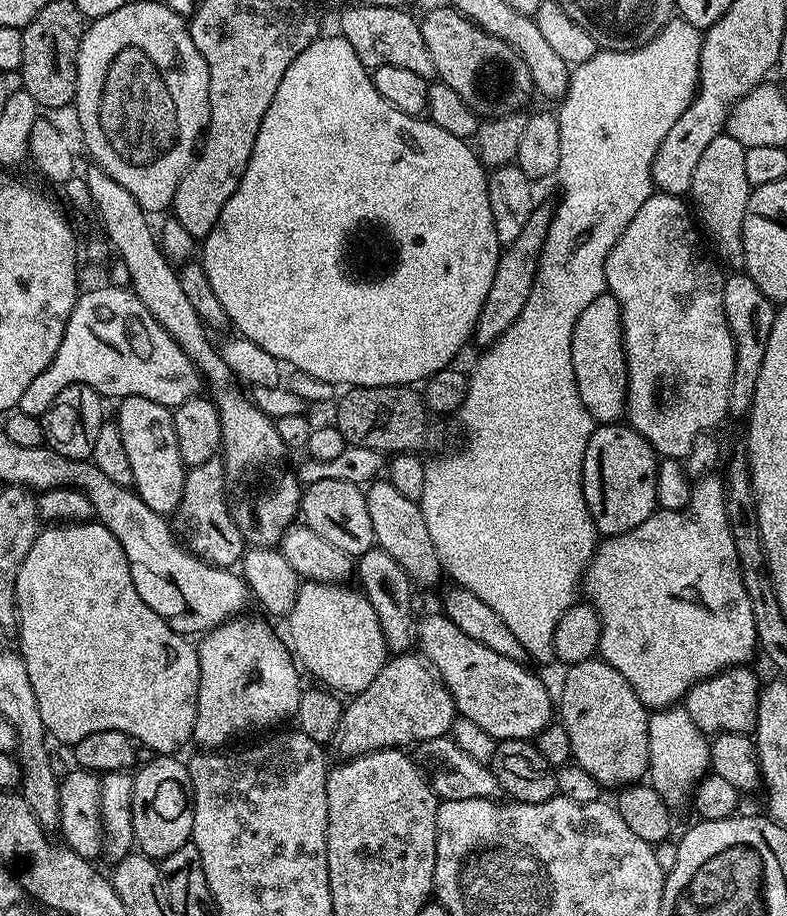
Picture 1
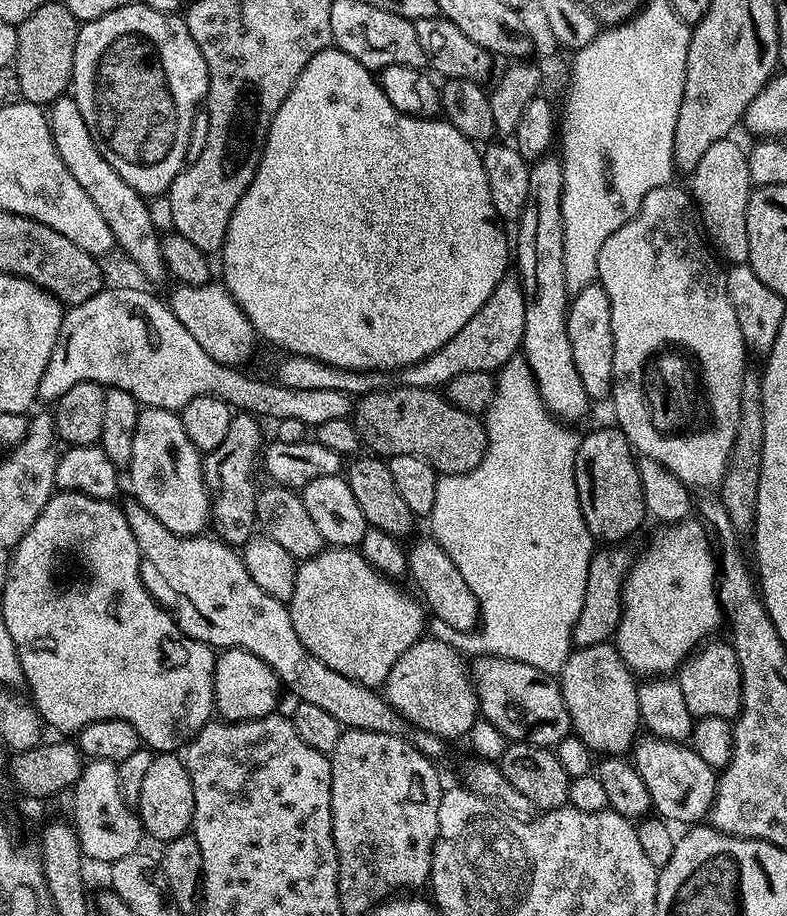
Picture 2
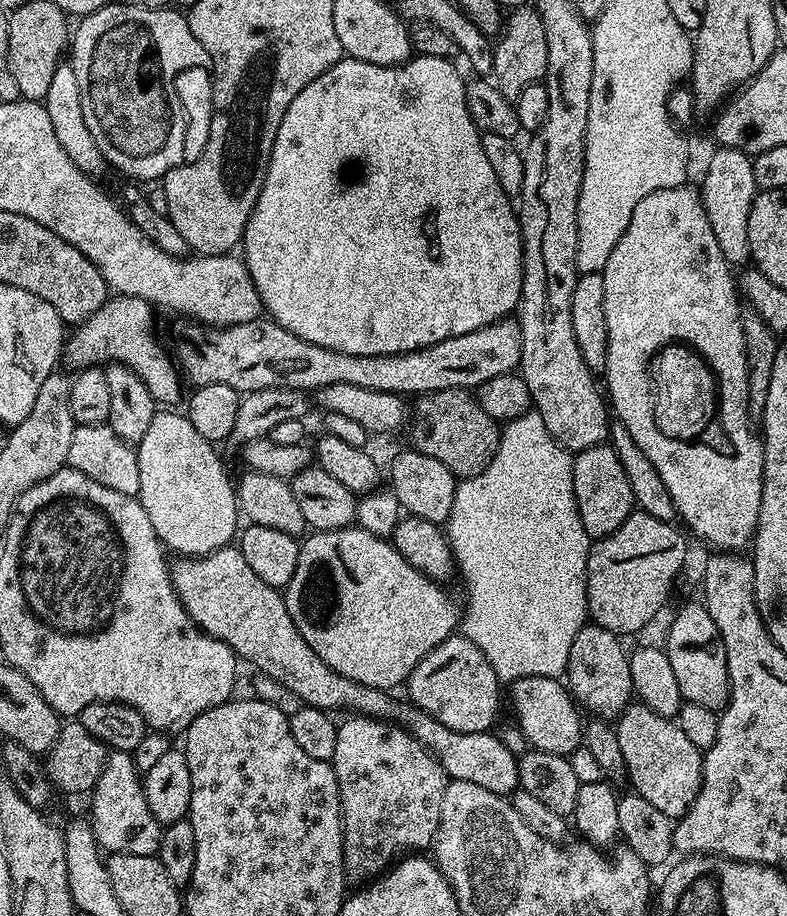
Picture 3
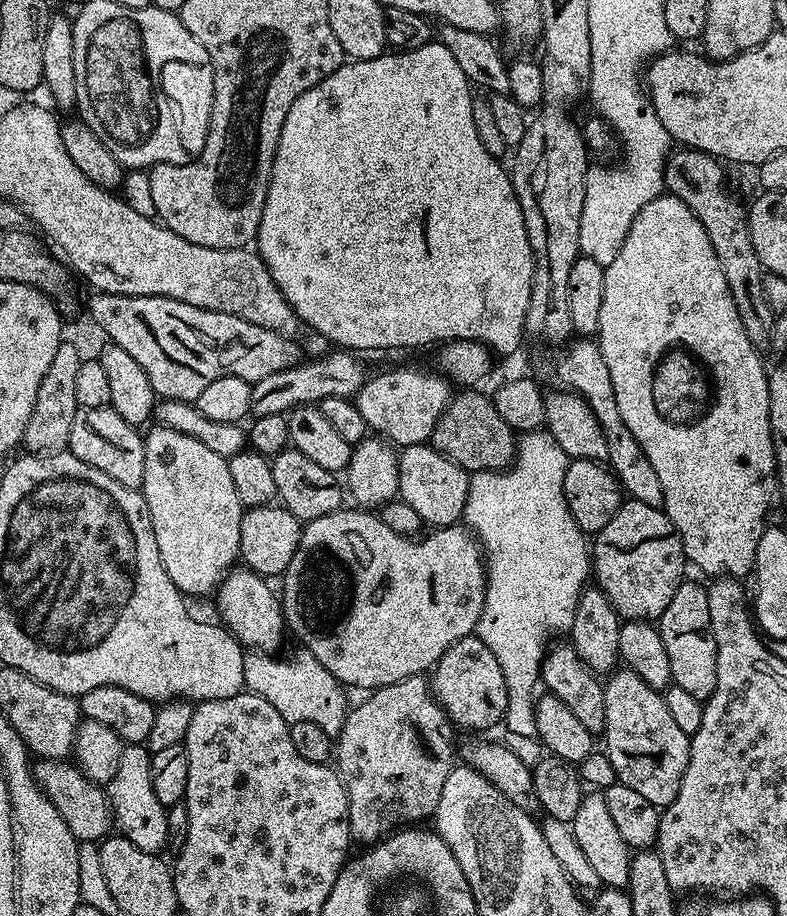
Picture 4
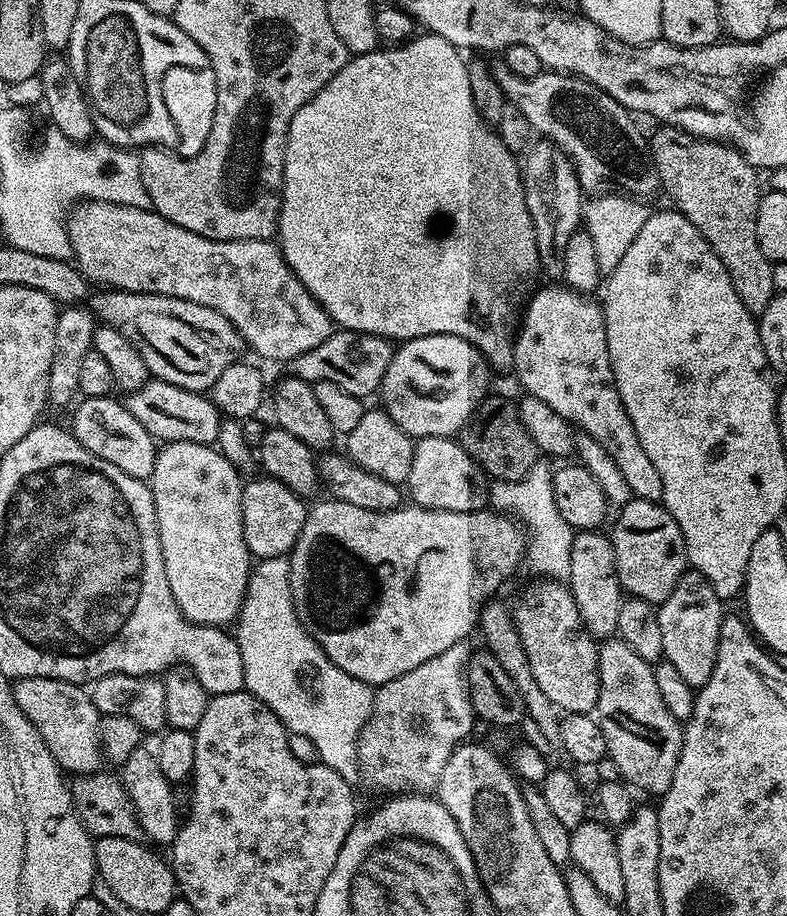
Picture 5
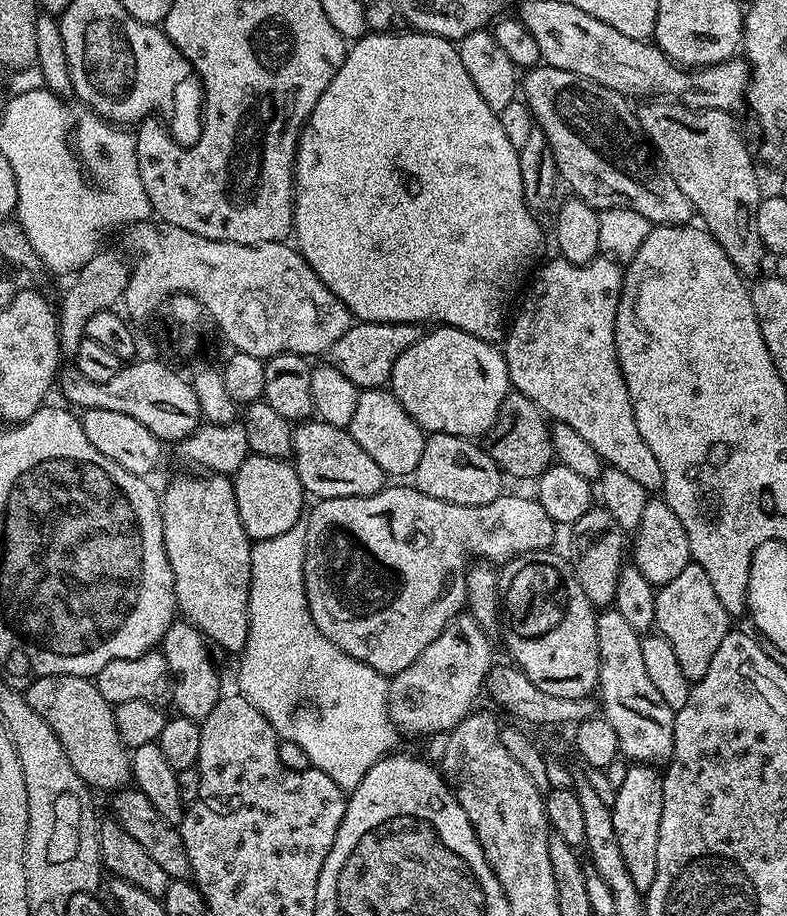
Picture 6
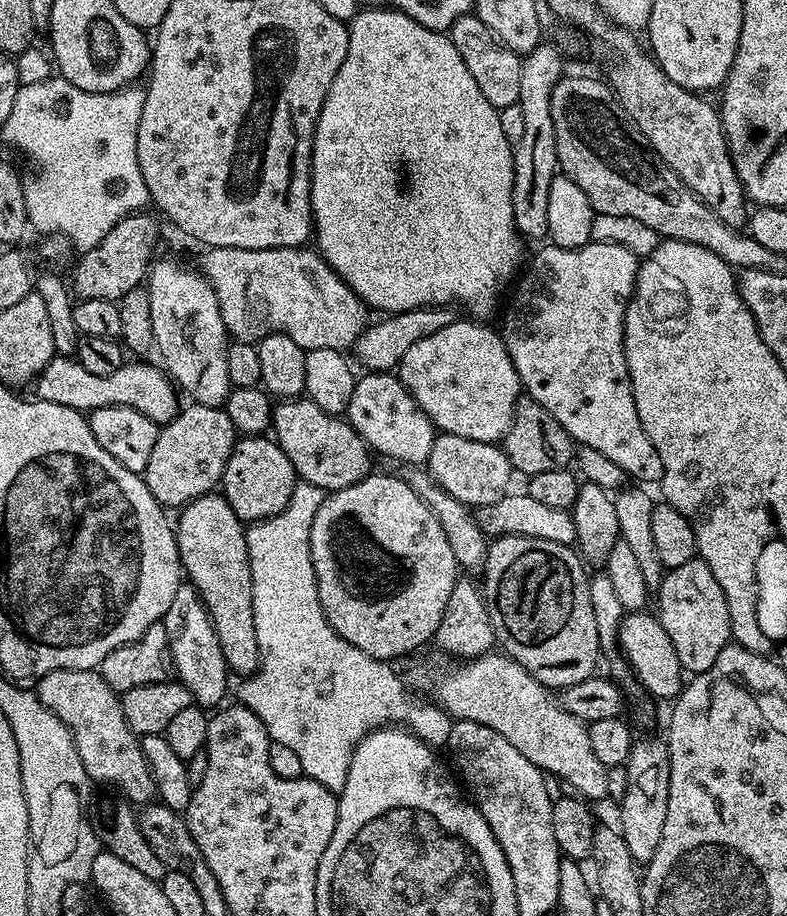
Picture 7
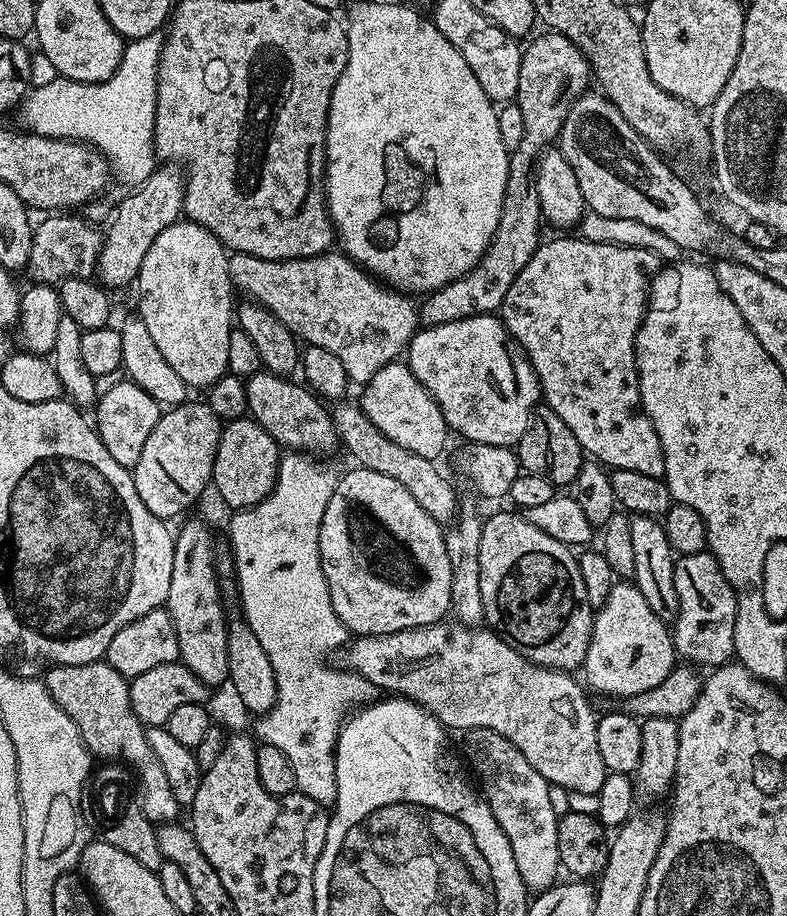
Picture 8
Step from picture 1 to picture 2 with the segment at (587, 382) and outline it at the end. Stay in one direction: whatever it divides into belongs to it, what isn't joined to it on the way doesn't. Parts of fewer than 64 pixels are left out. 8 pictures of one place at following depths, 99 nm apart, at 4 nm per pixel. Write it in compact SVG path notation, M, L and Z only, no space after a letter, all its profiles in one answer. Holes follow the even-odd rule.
M598 282L587 284L571 297L568 305L568 336L572 343L574 366L586 394L598 402L612 390L614 374L614 334L610 320L610 298Z

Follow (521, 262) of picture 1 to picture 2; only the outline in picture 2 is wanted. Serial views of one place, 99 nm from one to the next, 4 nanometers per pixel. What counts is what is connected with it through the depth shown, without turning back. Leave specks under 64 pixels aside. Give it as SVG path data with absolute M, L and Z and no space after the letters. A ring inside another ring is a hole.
M512 274L504 276L502 282L498 282L494 294L490 294L490 298L482 304L478 314L474 314L474 318L470 318L470 322L466 322L466 326L462 326L462 330L458 330L450 342L446 342L446 346L416 364L399 369L399 383L406 388L440 390L458 374L499 373L504 364L517 359L521 351L526 330L526 306L527 298L521 281Z

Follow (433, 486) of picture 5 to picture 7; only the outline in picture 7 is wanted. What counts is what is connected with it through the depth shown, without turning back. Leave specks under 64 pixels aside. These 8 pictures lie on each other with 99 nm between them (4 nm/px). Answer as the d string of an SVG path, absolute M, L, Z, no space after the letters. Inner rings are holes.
M447 434L437 435L433 442L426 461L426 471L436 479L438 486L442 486L442 490L446 490L446 494L477 509L485 508L509 495L508 483L514 477L513 466L503 447Z

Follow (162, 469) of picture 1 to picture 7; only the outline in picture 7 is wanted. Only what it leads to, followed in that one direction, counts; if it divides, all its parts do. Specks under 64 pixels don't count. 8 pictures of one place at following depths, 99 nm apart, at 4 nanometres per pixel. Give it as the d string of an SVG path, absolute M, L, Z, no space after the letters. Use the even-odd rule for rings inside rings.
M220 494L194 498L179 509L178 516L180 521L175 521L174 531L183 575L208 609L229 669L235 675L237 672L240 678L247 678L260 666L260 647L254 630L252 575L245 525Z

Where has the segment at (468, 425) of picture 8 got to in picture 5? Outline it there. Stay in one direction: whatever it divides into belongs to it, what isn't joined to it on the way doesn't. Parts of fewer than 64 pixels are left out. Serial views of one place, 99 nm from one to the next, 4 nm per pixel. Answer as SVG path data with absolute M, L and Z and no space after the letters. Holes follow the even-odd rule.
M430 334L403 341L393 351L378 393L379 407L406 435L455 437L489 395L488 361L466 338Z

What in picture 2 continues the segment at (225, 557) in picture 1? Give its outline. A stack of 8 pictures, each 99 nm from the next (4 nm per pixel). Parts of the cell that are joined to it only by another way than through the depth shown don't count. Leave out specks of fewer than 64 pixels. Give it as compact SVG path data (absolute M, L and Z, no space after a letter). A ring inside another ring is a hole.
M237 411L230 422L230 434L203 457L204 484L210 497L210 524L215 535L225 544L242 546L257 531L256 497L258 483L258 457L262 452L260 424L251 412Z

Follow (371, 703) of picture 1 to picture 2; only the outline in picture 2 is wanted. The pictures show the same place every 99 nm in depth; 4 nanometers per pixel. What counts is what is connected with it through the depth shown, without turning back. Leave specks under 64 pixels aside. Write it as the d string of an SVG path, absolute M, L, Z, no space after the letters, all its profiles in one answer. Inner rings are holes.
M422 638L410 650L398 658L394 664L394 670L390 670L387 682L382 685L382 694L402 714L409 720L413 728L421 728L430 734L440 736L446 742L452 742L459 736L467 737L472 731L474 722L478 718L478 701L476 699L476 686L472 683L469 665L464 664L464 660L447 644L444 640L428 640Z

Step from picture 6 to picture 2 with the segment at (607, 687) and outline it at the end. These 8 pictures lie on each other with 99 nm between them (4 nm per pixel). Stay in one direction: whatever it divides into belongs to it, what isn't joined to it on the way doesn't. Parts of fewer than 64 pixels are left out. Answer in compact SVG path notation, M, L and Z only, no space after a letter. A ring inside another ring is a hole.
M651 734L637 739L634 745L634 763L646 790L650 790L652 806L657 817L669 822L696 826L709 815L716 800L717 769L711 768L684 742L663 740Z

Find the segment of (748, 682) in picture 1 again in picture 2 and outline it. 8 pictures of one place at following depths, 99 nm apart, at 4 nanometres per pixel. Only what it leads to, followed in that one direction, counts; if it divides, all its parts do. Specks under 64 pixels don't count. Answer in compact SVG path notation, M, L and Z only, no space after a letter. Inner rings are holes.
M712 638L699 645L696 651L680 665L678 679L682 694L686 697L686 707L694 718L717 716L726 721L740 715L742 700L742 674L738 666L738 654L734 654L727 639Z

